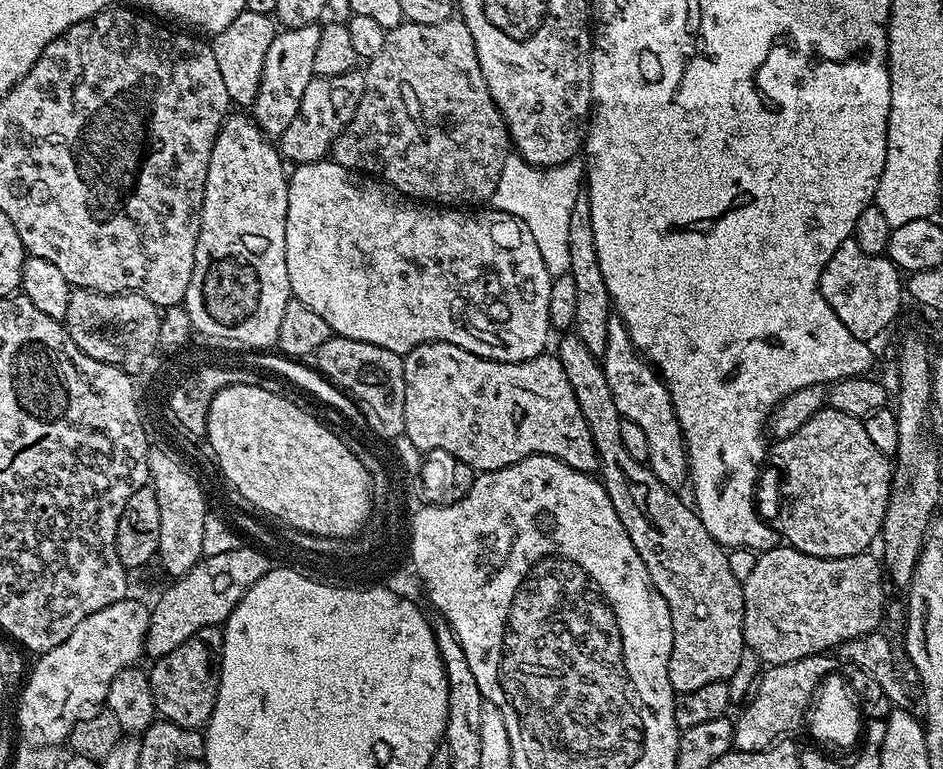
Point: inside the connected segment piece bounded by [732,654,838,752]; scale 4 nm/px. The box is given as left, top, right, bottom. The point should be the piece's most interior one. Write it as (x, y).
(783, 700)

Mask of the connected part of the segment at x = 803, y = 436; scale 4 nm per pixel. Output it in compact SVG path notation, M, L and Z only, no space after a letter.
M825 406L806 426L773 445L770 460L784 475L780 517L774 521L777 533L802 554L818 558L846 558L869 551L884 527L894 468L870 442L863 419Z

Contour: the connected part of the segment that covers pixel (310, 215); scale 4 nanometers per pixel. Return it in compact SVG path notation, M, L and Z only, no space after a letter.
M325 158L313 164L297 164L291 169L288 177L288 209L286 210L286 274L290 274L290 286L292 287L293 297L306 302L306 306L310 306L310 310L314 310L314 314L319 314L332 327L335 335L354 338L362 342L370 342L374 346L382 346L391 352L403 354L419 344L450 342L454 346L462 346L462 350L470 350L470 354L478 354L487 360L497 360L503 364L517 364L535 356L545 355L547 349L544 347L548 344L548 332L550 333L552 328L552 323L550 322L550 286L554 278L546 270L546 262L542 262L542 254L538 254L538 245L534 243L534 234L530 234L530 230L526 230L526 226L521 220L505 212L497 212L495 210L461 210L456 206L433 206L427 202L417 202L412 197L401 194L392 185L385 184L383 180L362 172L355 172L346 166L338 166L335 160L331 158Z

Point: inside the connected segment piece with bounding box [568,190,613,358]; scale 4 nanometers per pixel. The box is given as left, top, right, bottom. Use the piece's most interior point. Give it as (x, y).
(594, 305)

